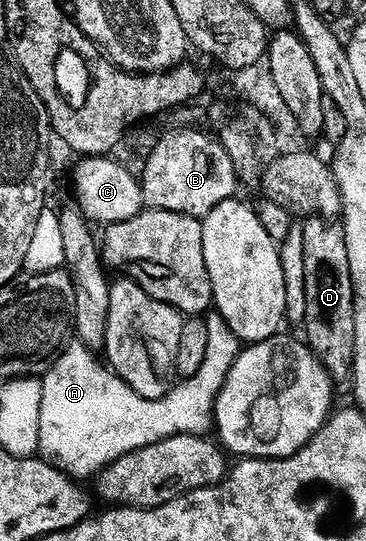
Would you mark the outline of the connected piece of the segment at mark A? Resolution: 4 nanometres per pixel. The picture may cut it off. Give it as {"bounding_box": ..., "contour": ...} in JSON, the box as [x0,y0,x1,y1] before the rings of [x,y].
{"bounding_box":[39,315,242,479],"contour":[[[219,315],[207,318],[209,342],[205,363],[196,377],[187,380],[185,389],[173,388],[161,401],[147,401],[139,397],[128,384],[112,372],[111,368],[96,362],[93,350],[83,347],[69,347],[62,354],[55,368],[43,378],[44,394],[42,395],[42,419],[40,420],[39,456],[55,465],[59,472],[73,479],[92,477],[99,469],[120,461],[123,457],[131,458],[141,451],[167,441],[170,437],[201,437],[214,425],[216,397],[224,390],[228,376],[242,352],[242,342],[230,331],[230,327]]]}

